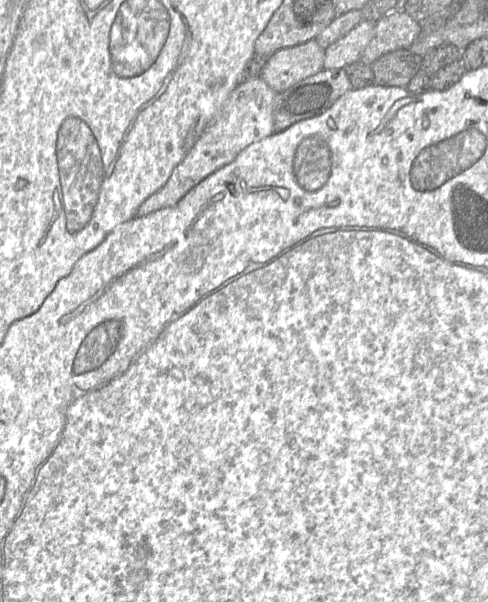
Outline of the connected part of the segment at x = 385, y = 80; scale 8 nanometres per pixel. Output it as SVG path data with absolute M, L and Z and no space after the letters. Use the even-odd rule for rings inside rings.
M399 49L382 55L371 64L374 84L406 87L420 71L422 57L408 49Z

